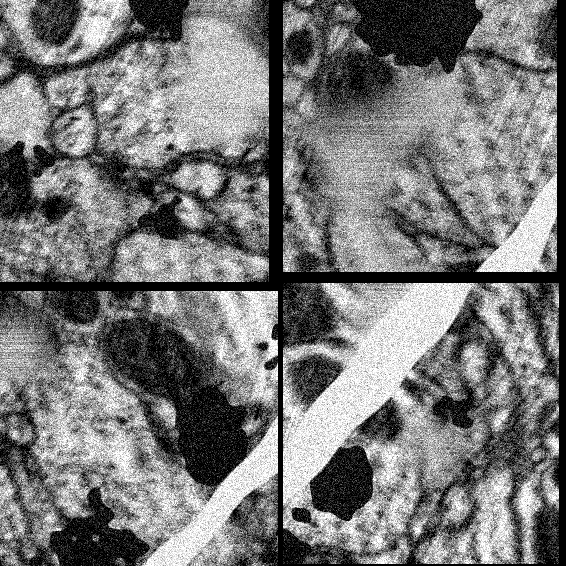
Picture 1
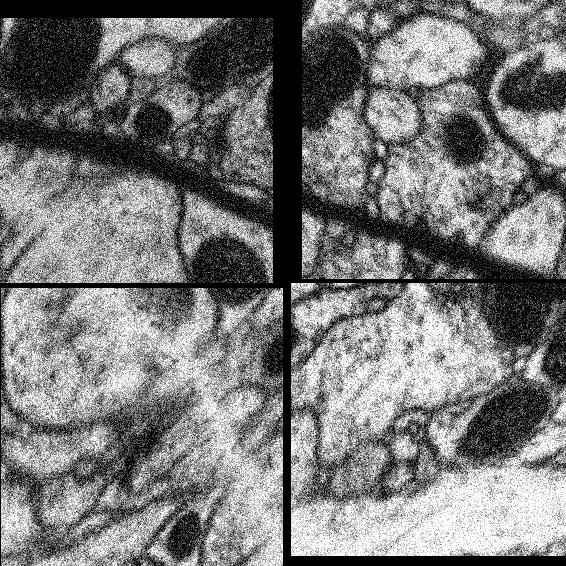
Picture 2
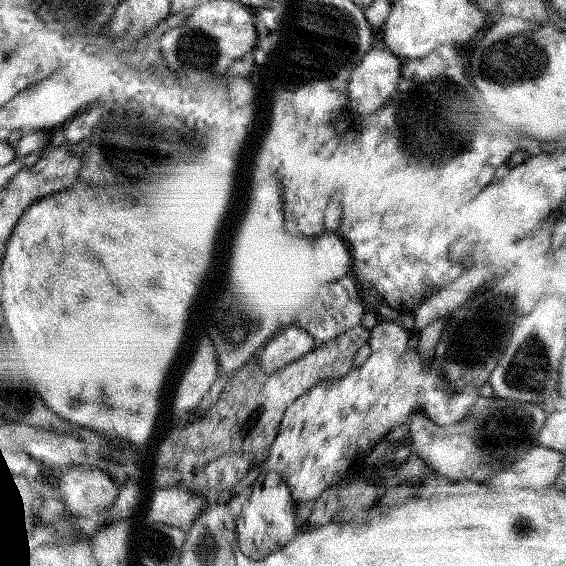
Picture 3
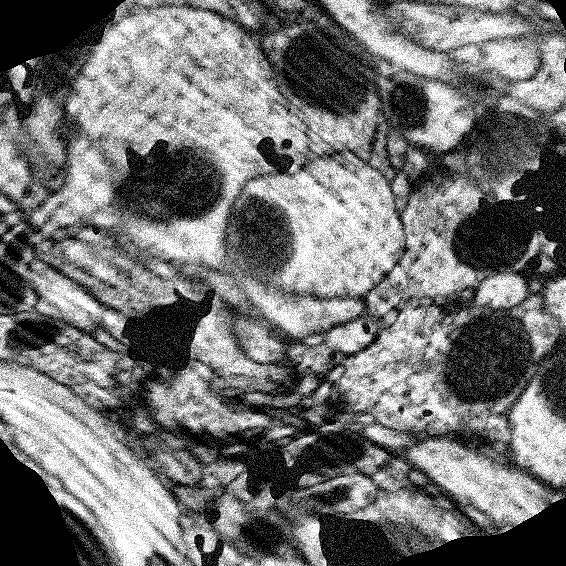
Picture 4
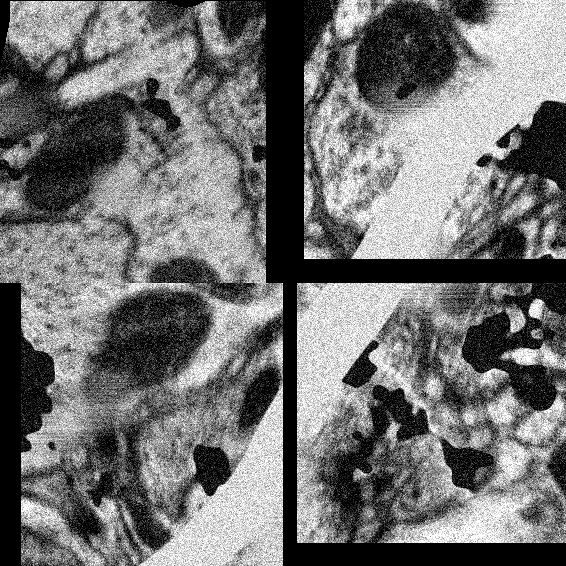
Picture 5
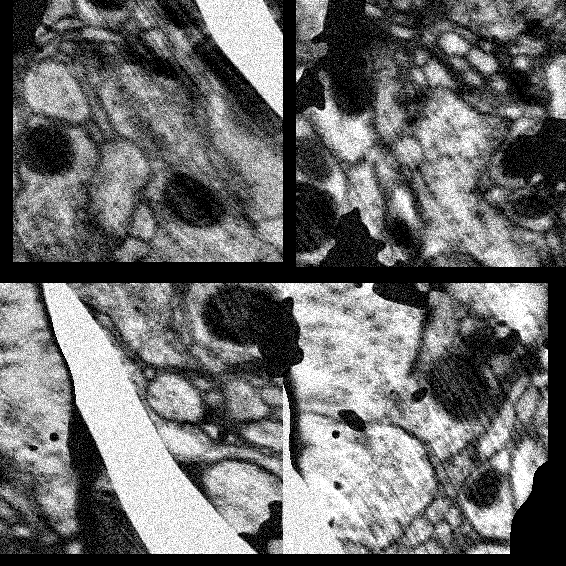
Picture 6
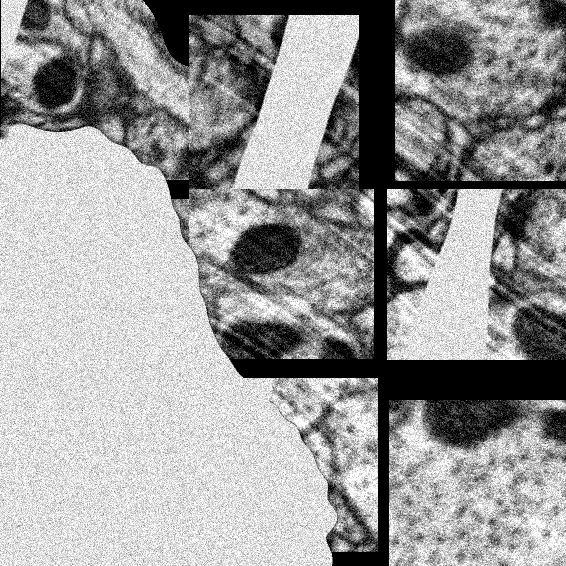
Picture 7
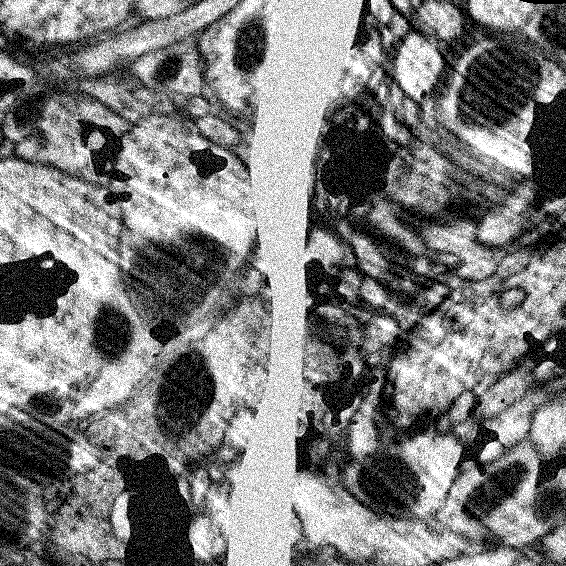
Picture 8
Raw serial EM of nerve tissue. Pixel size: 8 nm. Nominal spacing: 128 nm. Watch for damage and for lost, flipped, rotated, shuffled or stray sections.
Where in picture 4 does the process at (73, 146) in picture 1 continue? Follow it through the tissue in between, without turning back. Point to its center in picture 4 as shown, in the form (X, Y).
(503, 292)

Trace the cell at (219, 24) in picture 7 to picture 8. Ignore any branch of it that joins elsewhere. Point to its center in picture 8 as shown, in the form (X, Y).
(507, 390)

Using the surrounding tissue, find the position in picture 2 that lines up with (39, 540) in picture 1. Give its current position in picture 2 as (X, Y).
(314, 297)

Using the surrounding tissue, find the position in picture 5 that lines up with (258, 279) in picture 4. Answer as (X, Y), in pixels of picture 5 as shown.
(271, 297)

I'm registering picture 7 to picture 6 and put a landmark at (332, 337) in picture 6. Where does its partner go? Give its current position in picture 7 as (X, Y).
(440, 497)

